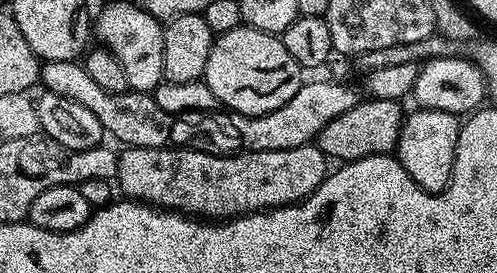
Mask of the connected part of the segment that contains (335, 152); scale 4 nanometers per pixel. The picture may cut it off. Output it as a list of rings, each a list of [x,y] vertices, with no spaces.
[[[374,97],[361,100],[356,107],[350,108],[348,112],[343,112],[326,124],[317,135],[315,145],[319,146],[320,151],[329,160],[340,158],[341,163],[353,162],[371,154],[392,154],[404,127],[406,110],[402,107],[400,102],[394,100]]]

